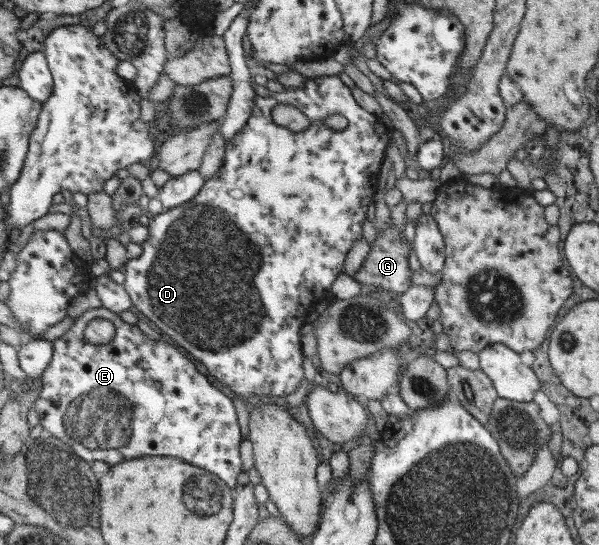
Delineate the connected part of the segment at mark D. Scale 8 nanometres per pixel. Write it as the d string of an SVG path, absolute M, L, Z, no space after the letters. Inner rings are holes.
M338 75L306 78L303 85L296 89L284 88L281 93L271 92L269 97L257 96L252 118L248 124L227 143L225 163L218 176L206 181L203 189L196 198L170 210L163 210L160 214L150 215L148 226L150 227L150 239L142 244L140 257L129 260L124 268L126 276L125 290L131 296L136 309L144 314L150 321L159 327L164 333L176 340L198 361L208 369L208 374L225 384L239 398L247 401L247 398L256 396L284 396L298 390L304 379L305 357L302 354L302 335L300 330L304 324L311 322L314 317L313 306L316 302L329 302L331 299L330 288L336 282L340 273L346 266L346 254L354 246L354 242L362 237L362 226L368 214L368 208L374 200L374 194L378 190L378 176L380 168L386 158L386 150L390 144L388 128L384 126L378 115L362 108ZM279 104L291 104L299 108L311 120L311 125L302 132L294 132L274 122L274 108ZM330 114L341 114L348 120L348 126L342 130L333 130L326 126L326 118Z

